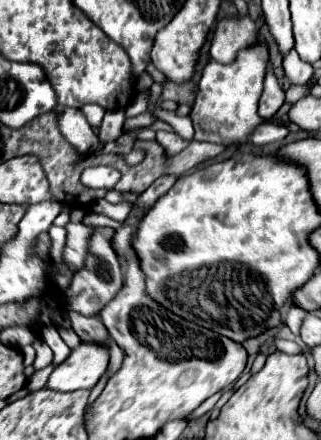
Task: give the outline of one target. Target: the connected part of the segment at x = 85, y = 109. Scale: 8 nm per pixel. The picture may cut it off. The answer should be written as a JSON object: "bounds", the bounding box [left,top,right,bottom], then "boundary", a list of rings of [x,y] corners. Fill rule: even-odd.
{"bounds":[81,104,103,128],"boundary":[[[85,104],[85,106],[81,106],[81,112],[85,114],[85,118],[87,118],[87,122],[91,126],[99,128],[101,118],[103,118],[103,108],[101,106],[97,106],[97,104]]]}

